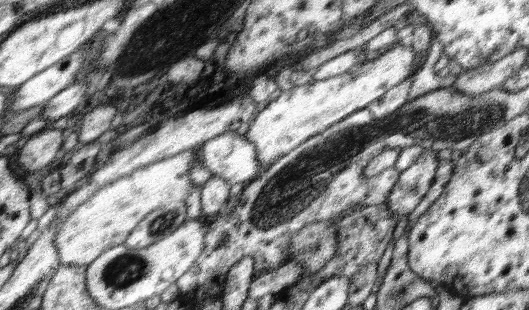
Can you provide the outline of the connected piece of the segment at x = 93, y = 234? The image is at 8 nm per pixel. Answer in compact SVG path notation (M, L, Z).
M196 149L152 163L106 187L66 220L56 243L64 265L90 266L106 251L124 245L151 213L175 201L184 201L192 189L190 167L196 163Z

